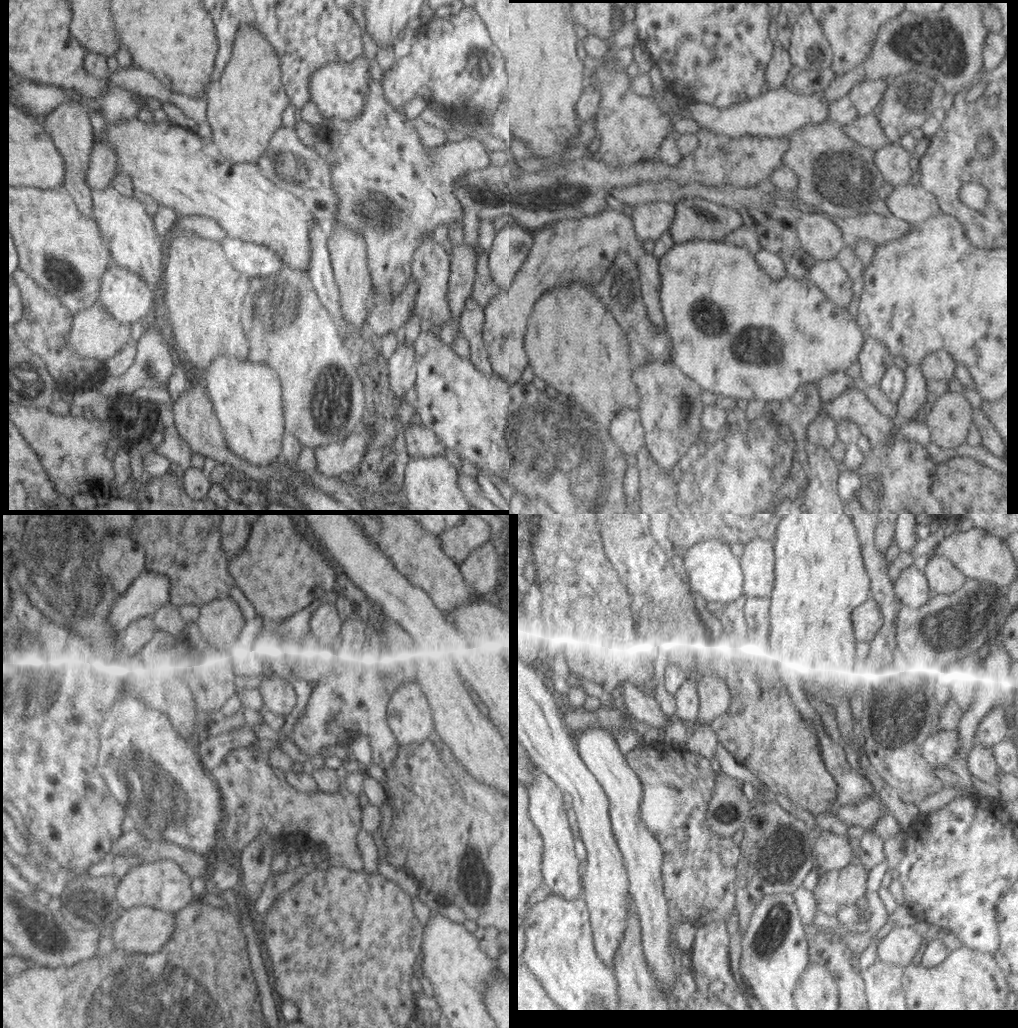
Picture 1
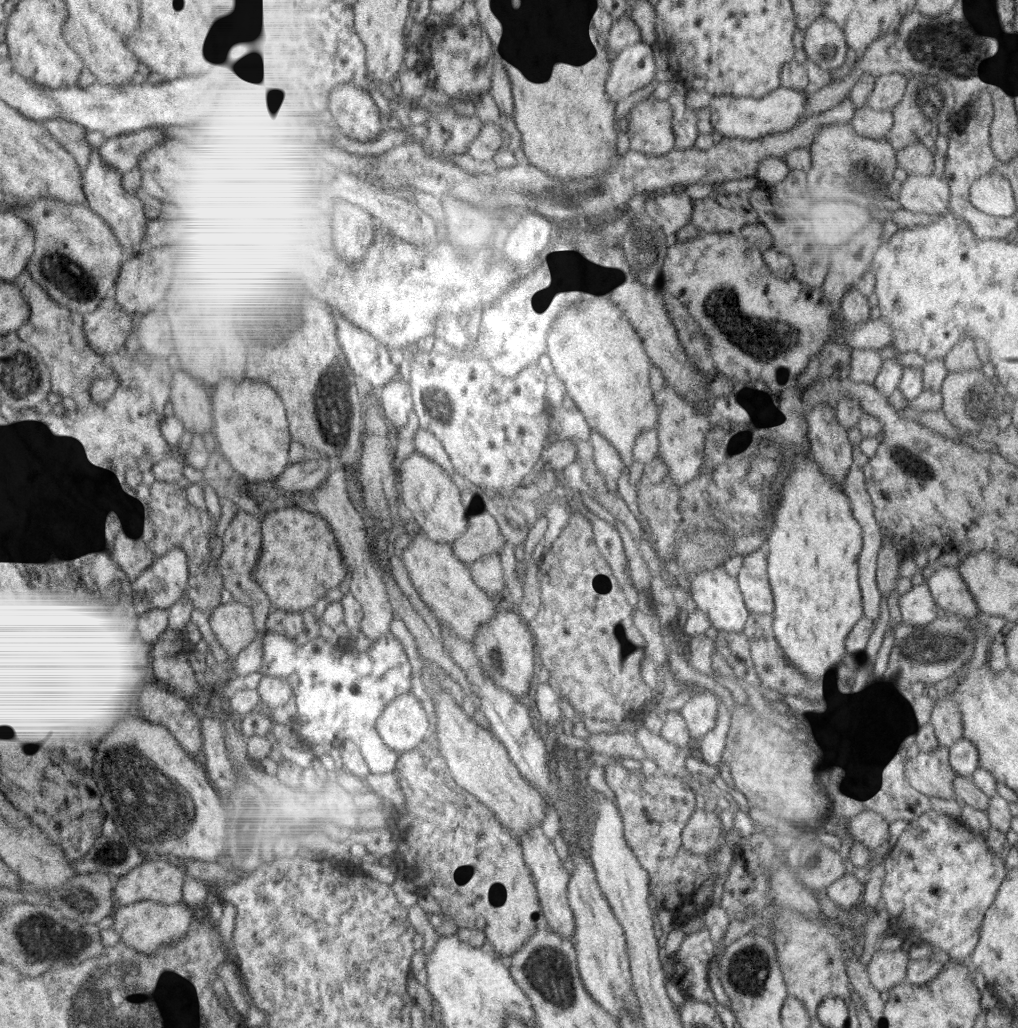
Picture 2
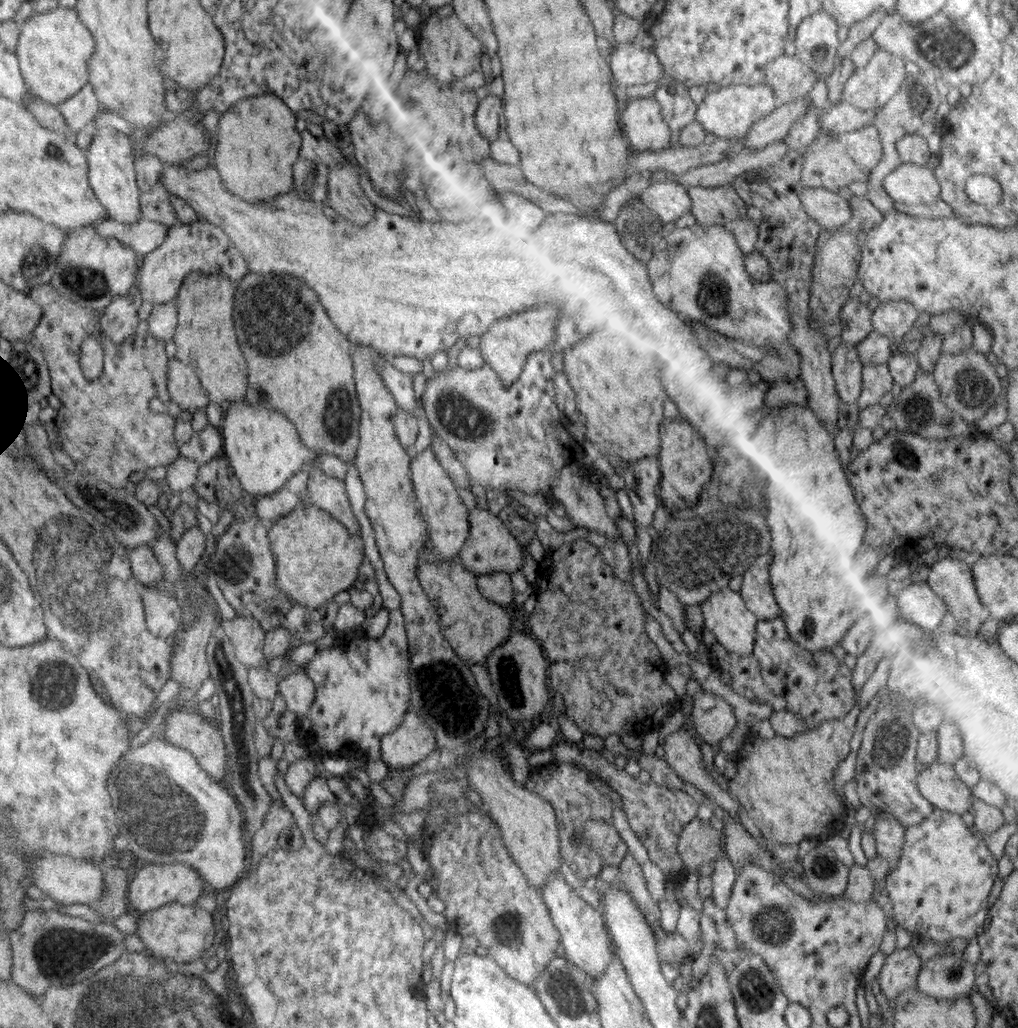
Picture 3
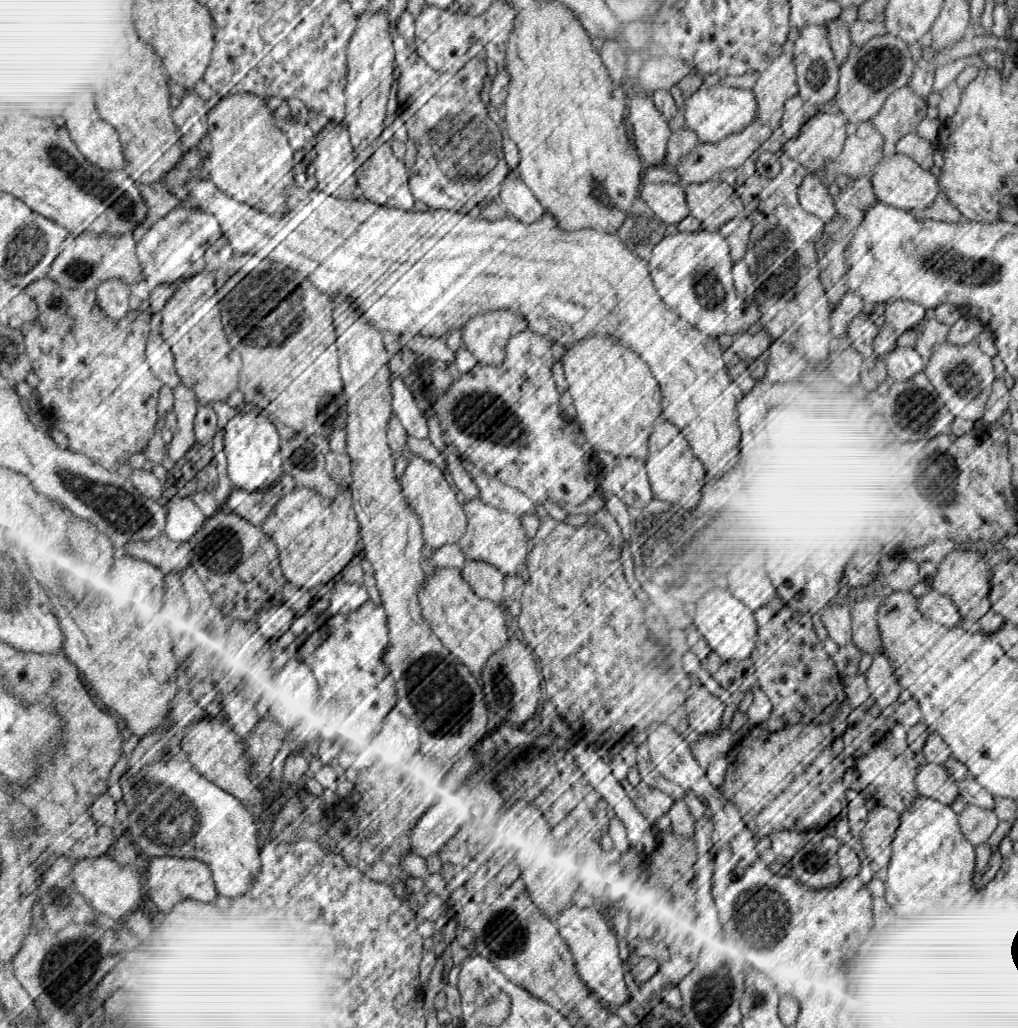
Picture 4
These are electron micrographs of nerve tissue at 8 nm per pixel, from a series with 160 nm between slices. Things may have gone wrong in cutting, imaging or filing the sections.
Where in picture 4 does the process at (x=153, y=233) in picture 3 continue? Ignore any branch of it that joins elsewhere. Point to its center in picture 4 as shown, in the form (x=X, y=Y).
(x=2, y=235)

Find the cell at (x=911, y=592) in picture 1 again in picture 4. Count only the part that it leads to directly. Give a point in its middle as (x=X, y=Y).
(x=937, y=608)

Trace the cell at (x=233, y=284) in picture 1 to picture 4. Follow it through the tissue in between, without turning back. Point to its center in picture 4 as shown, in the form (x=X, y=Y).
(x=190, y=324)

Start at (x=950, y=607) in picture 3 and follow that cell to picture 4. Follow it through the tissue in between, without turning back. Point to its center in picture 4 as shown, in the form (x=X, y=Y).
(x=963, y=576)

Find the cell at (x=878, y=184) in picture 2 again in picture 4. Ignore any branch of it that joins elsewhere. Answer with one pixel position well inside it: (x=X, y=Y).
(x=862, y=148)

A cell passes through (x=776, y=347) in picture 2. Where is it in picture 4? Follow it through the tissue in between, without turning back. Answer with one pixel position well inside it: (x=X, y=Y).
(x=691, y=271)

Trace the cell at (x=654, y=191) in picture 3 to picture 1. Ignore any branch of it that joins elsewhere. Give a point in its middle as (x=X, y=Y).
(x=649, y=220)

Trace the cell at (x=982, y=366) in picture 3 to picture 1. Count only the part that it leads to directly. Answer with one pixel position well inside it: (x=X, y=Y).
(x=949, y=419)

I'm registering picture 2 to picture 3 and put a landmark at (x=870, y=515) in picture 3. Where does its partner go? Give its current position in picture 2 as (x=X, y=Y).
(x=876, y=521)

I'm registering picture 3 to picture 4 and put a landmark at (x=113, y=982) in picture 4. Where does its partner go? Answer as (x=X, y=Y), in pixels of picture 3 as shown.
(x=113, y=985)

